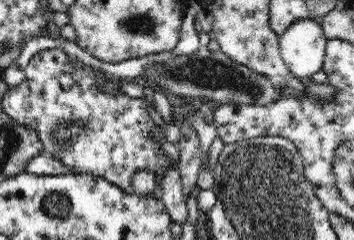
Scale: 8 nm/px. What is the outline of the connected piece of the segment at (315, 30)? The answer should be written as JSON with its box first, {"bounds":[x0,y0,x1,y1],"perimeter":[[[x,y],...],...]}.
{"bounds":[279,16,328,79],"perimeter":[[[322,16],[296,19],[279,35],[282,59],[297,79],[309,78],[321,70],[328,41],[322,19]]]}

